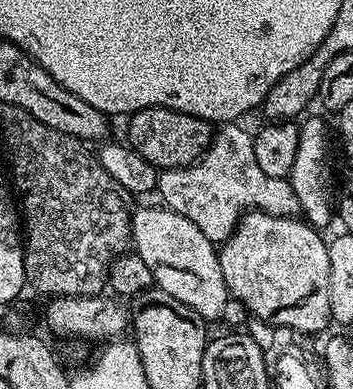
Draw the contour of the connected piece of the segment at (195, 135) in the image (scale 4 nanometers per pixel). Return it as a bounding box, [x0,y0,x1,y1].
[128,109,215,171]

